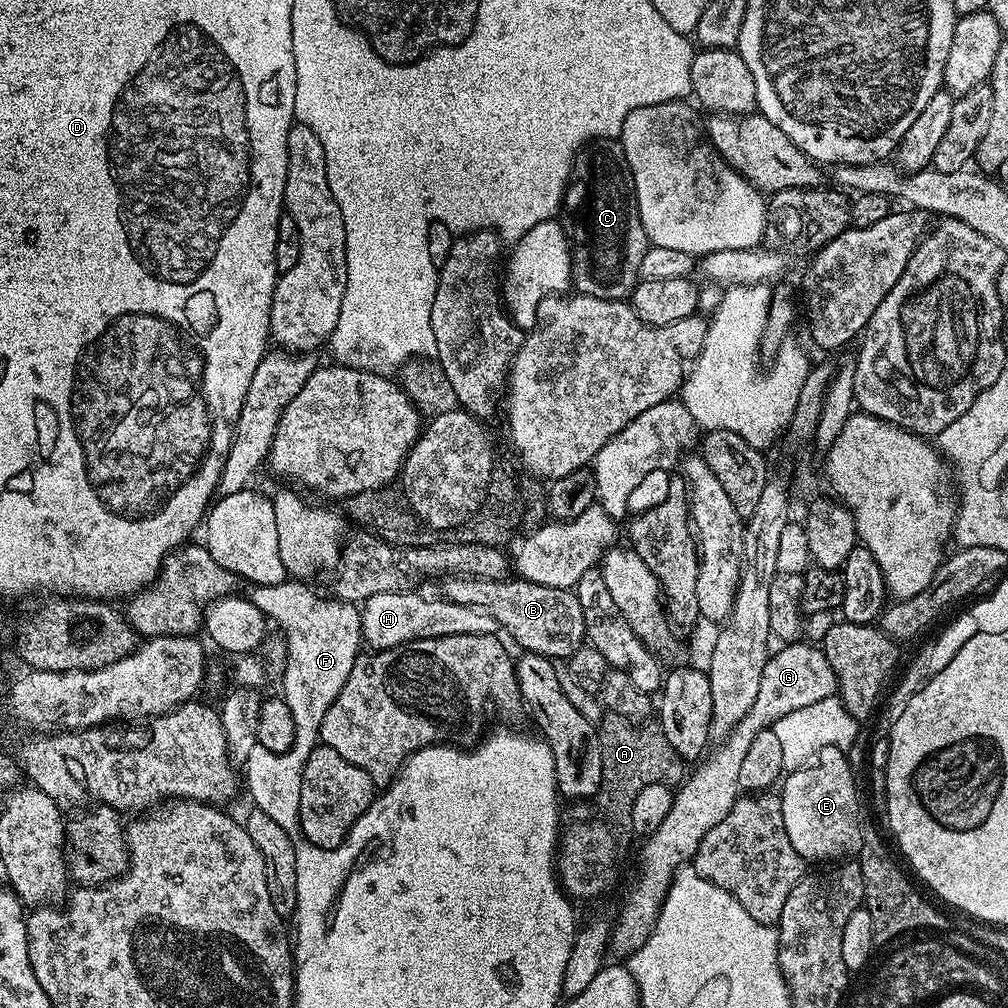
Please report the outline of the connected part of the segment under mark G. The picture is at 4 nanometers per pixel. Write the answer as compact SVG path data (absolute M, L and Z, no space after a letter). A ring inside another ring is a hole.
M785 643L778 647L780 649L777 652L775 649L769 655L762 670L762 680L758 682L758 694L750 710L746 710L746 718L734 726L731 734L717 747L720 749L703 761L704 768L698 769L693 776L691 773L679 785L672 797L670 814L662 818L662 826L658 826L655 834L643 841L640 869L636 872L640 881L625 894L624 905L620 908L620 921L616 920L611 929L610 948L620 958L635 954L644 945L646 938L650 938L676 869L687 865L695 857L702 838L706 838L706 834L710 834L710 830L714 830L714 826L718 826L718 822L730 814L737 796L742 792L742 761L750 750L750 742L754 742L762 730L786 718L786 714L794 714L794 710L802 710L802 706L814 706L814 702L822 702L822 698L837 695L836 675L823 647L816 645L815 648L812 644L804 643Z

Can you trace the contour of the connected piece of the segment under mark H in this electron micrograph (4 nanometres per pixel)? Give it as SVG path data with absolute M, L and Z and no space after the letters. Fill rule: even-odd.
M399 590L374 594L363 602L360 616L363 643L372 647L372 650L393 648L405 644L408 640L446 638L454 634L491 636L498 628L495 618L478 606L462 606L458 602L450 602L443 598L431 600L430 597L419 596L416 592Z

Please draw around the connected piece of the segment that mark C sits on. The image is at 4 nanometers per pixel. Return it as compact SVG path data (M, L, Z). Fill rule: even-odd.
M597 138L584 145L576 153L572 164L572 174L562 201L562 223L564 233L572 250L572 284L581 296L593 296L603 300L627 301L641 279L639 267L643 255L650 247L650 241L644 228L628 228L632 212L638 210L636 187L632 184L632 175L626 162L624 147L616 138Z

